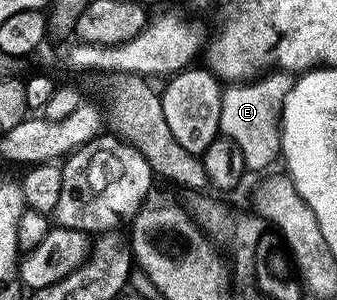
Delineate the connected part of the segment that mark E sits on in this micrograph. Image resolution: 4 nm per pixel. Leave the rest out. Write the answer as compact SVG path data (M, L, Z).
M283 70L251 84L233 83L222 90L220 105L220 132L235 141L243 151L248 170L261 171L280 156L281 138L279 118L283 101L291 91L294 78Z

